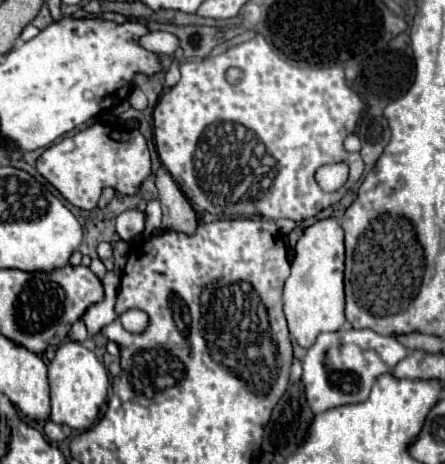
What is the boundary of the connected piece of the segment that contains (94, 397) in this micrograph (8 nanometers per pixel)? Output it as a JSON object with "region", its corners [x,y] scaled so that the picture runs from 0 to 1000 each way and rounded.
{"region":[[[151,737],[133,746],[124,772],[110,780],[110,832],[115,832],[115,905],[142,909],[169,927],[196,927],[222,897],[222,879],[240,862],[245,810],[222,772],[178,737]]]}

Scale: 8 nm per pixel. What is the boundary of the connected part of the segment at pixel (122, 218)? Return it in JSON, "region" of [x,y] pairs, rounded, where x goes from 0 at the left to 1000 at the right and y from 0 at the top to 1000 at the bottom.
{"region":[[[285,453],[263,466],[263,504],[281,522],[299,522],[321,500],[326,466],[308,453]]]}

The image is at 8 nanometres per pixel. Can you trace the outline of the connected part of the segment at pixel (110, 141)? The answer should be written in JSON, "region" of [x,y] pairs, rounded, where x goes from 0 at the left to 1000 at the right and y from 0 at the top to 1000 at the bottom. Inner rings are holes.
{"region":[[[209,267],[133,310],[110,315],[83,345],[83,371],[119,397],[146,431],[182,453],[218,448],[231,405],[254,405],[267,418],[303,422],[317,397],[344,375],[330,302],[312,280],[258,280],[249,272]]]}

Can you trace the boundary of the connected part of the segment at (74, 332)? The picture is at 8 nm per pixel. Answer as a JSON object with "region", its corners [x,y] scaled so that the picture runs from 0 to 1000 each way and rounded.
{"region":[[[180,688],[162,700],[153,724],[162,735],[187,737],[200,728],[200,720],[193,713],[196,709],[189,698],[189,692]]]}

